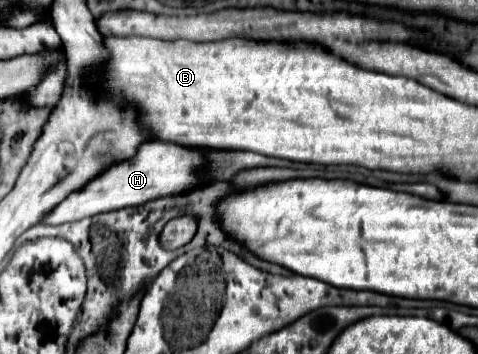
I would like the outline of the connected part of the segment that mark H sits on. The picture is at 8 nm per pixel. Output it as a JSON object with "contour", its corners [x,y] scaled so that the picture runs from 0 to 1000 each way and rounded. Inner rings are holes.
{"contour":[[[324,395],[299,401],[287,418],[287,435],[278,446],[241,458],[236,469],[215,480],[207,503],[195,503],[195,514],[182,514],[174,537],[144,548],[123,582],[115,582],[103,605],[94,605],[86,633],[128,638],[144,627],[165,627],[174,616],[186,616],[211,599],[249,593],[262,582],[291,582],[337,554],[383,548],[387,537],[400,537],[404,525],[433,508],[421,492],[421,475],[425,475],[425,446],[412,418],[391,418],[391,412],[354,407],[354,401],[324,401]]]}

